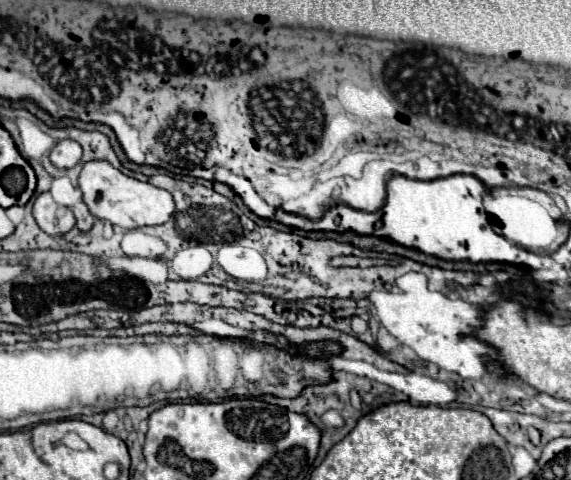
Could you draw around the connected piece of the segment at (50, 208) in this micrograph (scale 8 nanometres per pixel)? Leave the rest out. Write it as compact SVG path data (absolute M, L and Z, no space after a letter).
M44 191L36 197L32 213L34 213L38 227L52 237L60 237L76 225L72 211L60 203L56 203L48 191Z

